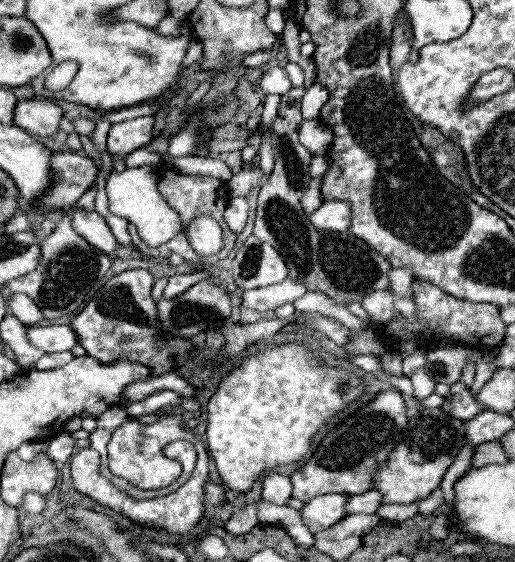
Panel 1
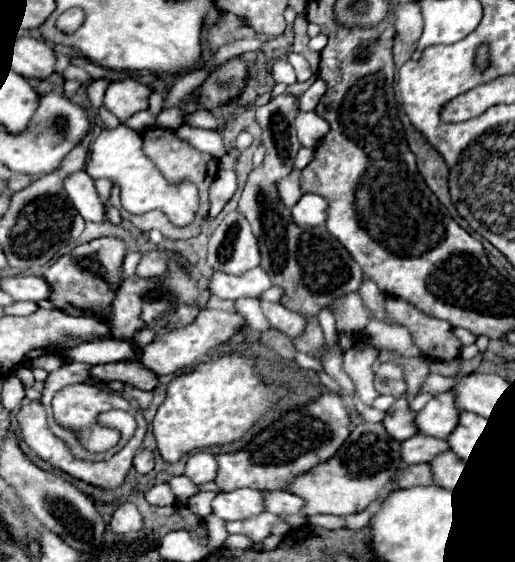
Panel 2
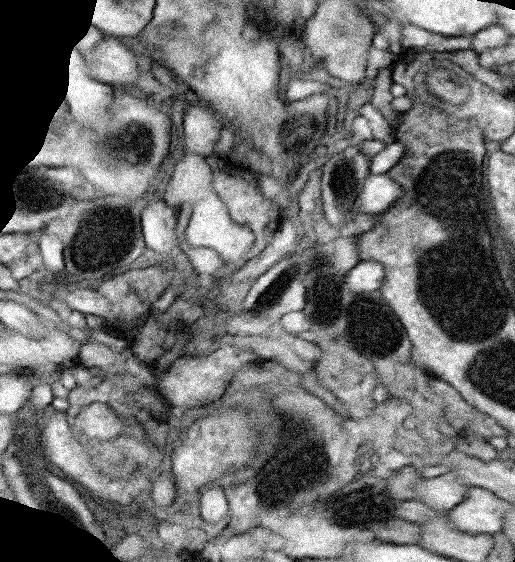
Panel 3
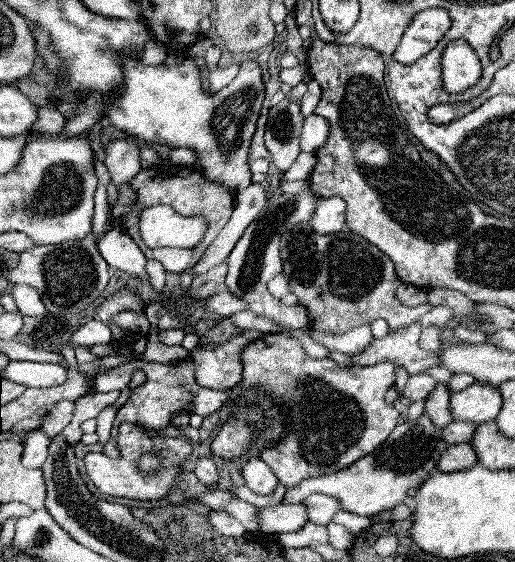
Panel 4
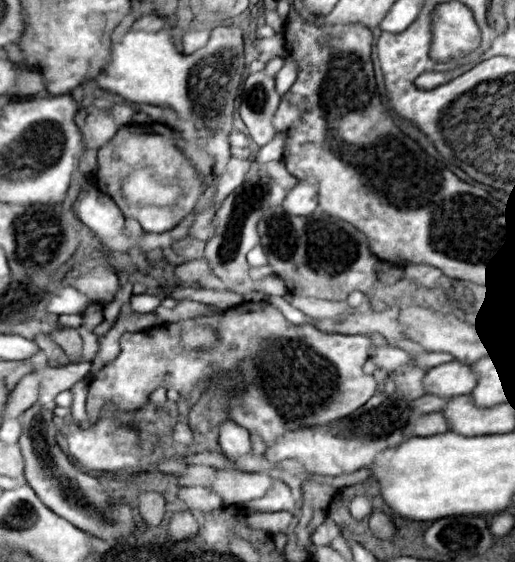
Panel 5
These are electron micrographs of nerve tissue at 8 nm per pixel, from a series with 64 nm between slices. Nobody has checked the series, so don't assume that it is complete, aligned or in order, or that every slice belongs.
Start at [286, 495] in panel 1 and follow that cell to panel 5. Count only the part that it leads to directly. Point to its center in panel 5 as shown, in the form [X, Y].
[234, 442]

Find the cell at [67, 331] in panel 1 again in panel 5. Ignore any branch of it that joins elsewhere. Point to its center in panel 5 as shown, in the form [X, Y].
[69, 300]

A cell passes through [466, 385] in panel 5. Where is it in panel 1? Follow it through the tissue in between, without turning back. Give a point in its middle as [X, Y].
[501, 395]

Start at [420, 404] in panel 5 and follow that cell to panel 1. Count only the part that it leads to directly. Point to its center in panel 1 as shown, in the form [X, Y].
[490, 426]

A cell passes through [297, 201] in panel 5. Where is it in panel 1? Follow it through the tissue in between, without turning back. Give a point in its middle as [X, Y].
[334, 216]

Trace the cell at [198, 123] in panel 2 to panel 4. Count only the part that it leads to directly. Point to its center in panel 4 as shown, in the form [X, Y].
[184, 158]

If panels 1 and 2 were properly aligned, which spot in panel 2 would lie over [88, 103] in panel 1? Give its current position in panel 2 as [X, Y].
[90, 56]

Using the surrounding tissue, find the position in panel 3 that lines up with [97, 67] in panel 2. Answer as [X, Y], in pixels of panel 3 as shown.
[180, 86]

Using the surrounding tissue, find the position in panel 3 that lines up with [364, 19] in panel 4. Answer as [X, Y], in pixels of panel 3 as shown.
[474, 105]

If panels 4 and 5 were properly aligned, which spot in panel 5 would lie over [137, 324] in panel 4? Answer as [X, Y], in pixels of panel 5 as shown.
[109, 290]

